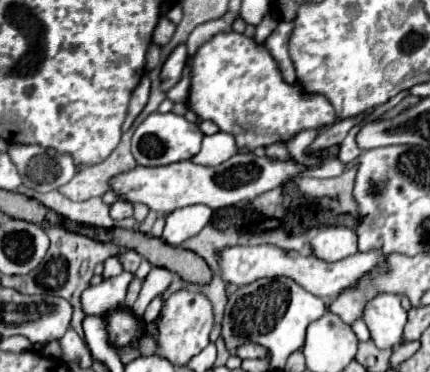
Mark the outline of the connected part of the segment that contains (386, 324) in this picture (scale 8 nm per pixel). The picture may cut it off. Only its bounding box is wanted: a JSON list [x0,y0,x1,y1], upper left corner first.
[363,294,407,350]

